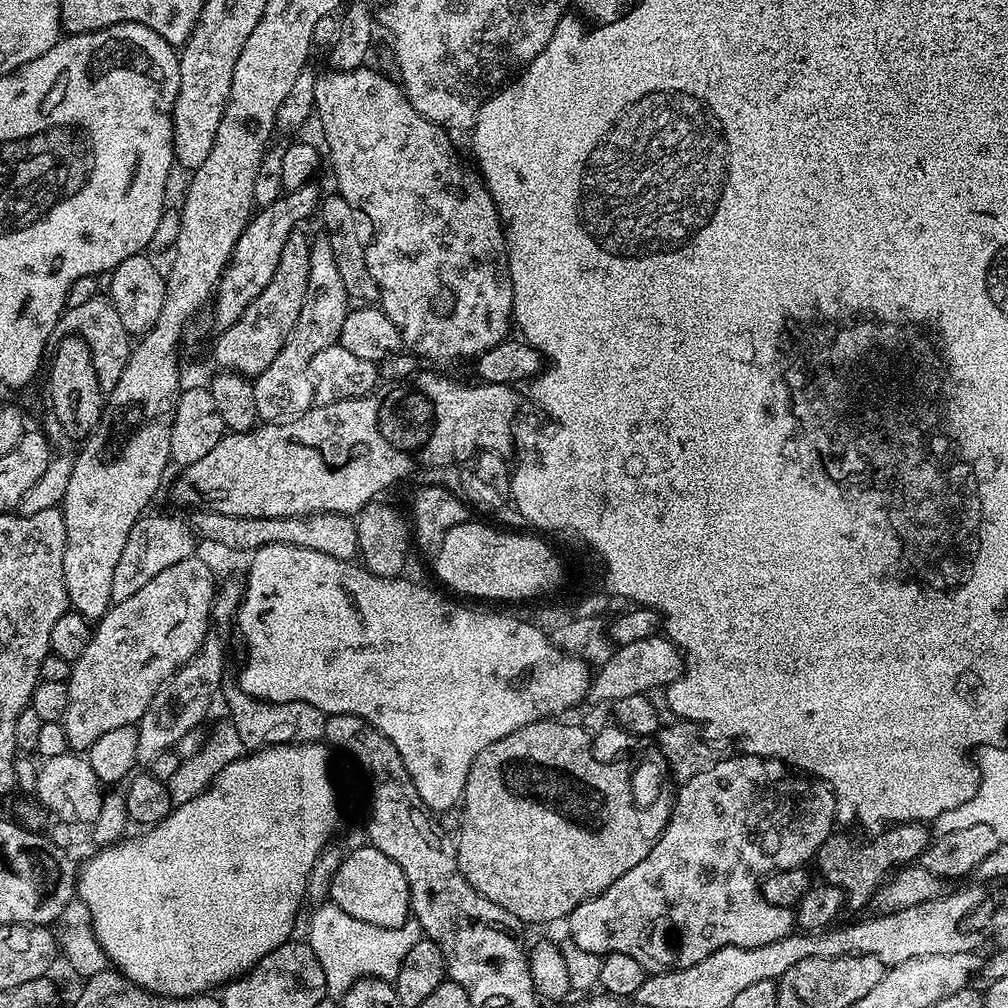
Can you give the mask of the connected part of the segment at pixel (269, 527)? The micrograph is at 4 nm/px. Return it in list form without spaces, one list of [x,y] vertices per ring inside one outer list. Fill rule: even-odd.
[[[196,510],[191,513],[190,523],[192,531],[201,541],[209,540],[232,552],[255,553],[267,544],[318,550],[339,560],[352,560],[358,552],[355,523],[348,516],[340,516],[337,512],[315,512],[312,516],[290,518],[246,518],[238,514],[218,514],[214,510]]]

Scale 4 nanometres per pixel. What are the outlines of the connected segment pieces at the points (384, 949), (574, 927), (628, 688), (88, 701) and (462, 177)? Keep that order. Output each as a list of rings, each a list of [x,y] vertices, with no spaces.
[[[331,902],[315,907],[311,913],[313,914],[310,918],[306,942],[314,950],[315,957],[322,963],[328,996],[335,1000],[341,999],[354,982],[366,977],[394,982],[402,959],[406,958],[414,943],[423,937],[420,924],[414,918],[410,918],[402,927],[378,927],[351,917]]]
[[[735,755],[729,760],[720,760],[717,764],[709,763],[697,776],[683,781],[674,796],[672,816],[664,827],[664,833],[658,838],[654,850],[650,850],[650,854],[646,854],[646,858],[642,858],[642,862],[638,862],[634,870],[626,870],[626,874],[622,874],[618,882],[611,884],[602,894],[582,902],[582,906],[578,906],[566,917],[568,932],[582,951],[593,952],[596,958],[603,958],[609,952],[630,954],[630,958],[636,959],[638,966],[642,966],[645,973],[655,974],[672,972],[675,968],[689,968],[702,962],[702,958],[714,954],[714,950],[722,950],[726,946],[753,948],[793,935],[793,909],[770,906],[762,891],[762,881],[768,873],[775,872],[777,868],[798,868],[807,865],[815,857],[816,851],[822,846],[822,842],[826,842],[829,833],[829,820],[834,813],[835,791],[829,788],[825,781],[807,774],[797,774],[782,760],[770,760],[766,756]]]
[[[661,634],[642,638],[642,642],[621,644],[613,651],[605,664],[599,665],[600,672],[591,677],[590,696],[596,702],[611,702],[618,698],[630,698],[647,694],[652,688],[667,689],[684,670],[684,658],[675,642]]]
[[[193,554],[190,558],[182,558],[182,562],[174,562],[174,566],[162,570],[162,574],[150,578],[150,582],[146,582],[146,586],[142,586],[142,590],[137,590],[132,597],[126,598],[117,604],[112,604],[111,607],[109,607],[105,615],[101,617],[95,625],[86,650],[82,650],[82,654],[71,665],[71,675],[66,681],[68,686],[68,705],[66,706],[66,714],[64,715],[62,723],[66,730],[69,749],[87,750],[90,746],[94,746],[94,742],[98,742],[98,738],[102,738],[102,734],[107,734],[109,730],[118,730],[118,726],[139,725],[141,718],[146,714],[146,710],[154,698],[154,694],[158,694],[158,690],[163,684],[200,649],[205,637],[210,634],[212,600],[216,597],[217,587],[218,579],[216,580],[215,574],[212,573],[211,566],[208,565],[206,561],[199,560],[199,555]]]
[[[371,66],[356,68],[353,72],[337,72],[335,70],[327,70],[328,72],[321,71],[316,78],[316,85],[314,86],[314,102],[316,103],[314,109],[315,119],[320,119],[320,124],[324,127],[324,140],[328,143],[328,152],[332,155],[332,168],[336,171],[336,188],[335,191],[342,198],[346,198],[346,202],[350,202],[352,207],[357,209],[361,217],[364,216],[372,223],[372,241],[367,241],[364,253],[366,254],[366,266],[370,270],[370,275],[373,276],[374,282],[378,282],[378,290],[380,291],[380,298],[378,301],[379,307],[384,309],[384,312],[390,318],[390,322],[394,322],[394,326],[400,328],[400,333],[404,339],[404,348],[409,353],[415,354],[421,361],[433,360],[436,364],[452,364],[455,360],[468,360],[480,356],[486,350],[490,350],[494,346],[498,346],[503,340],[509,339],[510,332],[508,332],[508,324],[510,328],[510,321],[513,319],[512,314],[512,285],[507,279],[500,280],[500,276],[496,273],[496,255],[501,255],[502,249],[506,244],[506,232],[502,227],[502,221],[499,212],[496,211],[496,203],[492,200],[492,195],[489,194],[487,186],[484,184],[483,179],[471,167],[467,168],[466,165],[460,164],[460,160],[456,157],[456,148],[452,145],[453,137],[449,135],[445,129],[441,128],[439,124],[430,122],[422,114],[418,114],[418,110],[414,110],[414,106],[408,101],[405,96],[403,87],[395,79],[387,80],[380,72],[375,72]]]

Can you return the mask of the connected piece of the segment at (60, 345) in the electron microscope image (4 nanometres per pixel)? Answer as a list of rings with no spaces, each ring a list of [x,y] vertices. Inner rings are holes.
[[[66,336],[55,341],[56,353],[51,353],[48,368],[48,400],[60,428],[75,442],[83,441],[100,425],[106,393],[98,386],[98,374],[91,361],[90,347],[78,336]]]

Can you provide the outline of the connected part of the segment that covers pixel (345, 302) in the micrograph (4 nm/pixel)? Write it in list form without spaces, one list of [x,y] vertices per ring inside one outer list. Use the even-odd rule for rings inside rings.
[[[326,238],[319,239],[313,239],[309,247],[310,278],[306,278],[306,302],[302,302],[302,311],[298,313],[290,334],[286,334],[286,342],[282,350],[278,350],[278,358],[274,358],[262,374],[254,377],[252,389],[256,415],[265,424],[285,424],[313,407],[312,379],[308,373],[310,361],[314,354],[339,341],[342,322],[346,322],[350,311],[350,297],[338,274],[334,250],[330,250],[330,242]]]

